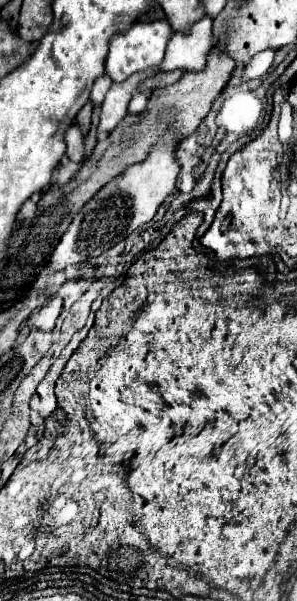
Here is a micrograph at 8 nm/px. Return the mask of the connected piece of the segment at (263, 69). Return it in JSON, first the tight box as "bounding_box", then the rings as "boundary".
{"bounding_box":[241,49,275,81],"boundary":[[[273,49],[261,51],[261,53],[257,53],[255,57],[251,57],[251,61],[249,61],[249,63],[245,65],[245,69],[243,69],[241,79],[243,79],[243,81],[251,81],[251,79],[263,77],[263,75],[269,71],[269,67],[271,67],[273,57],[275,57],[275,51],[273,51]]]}

